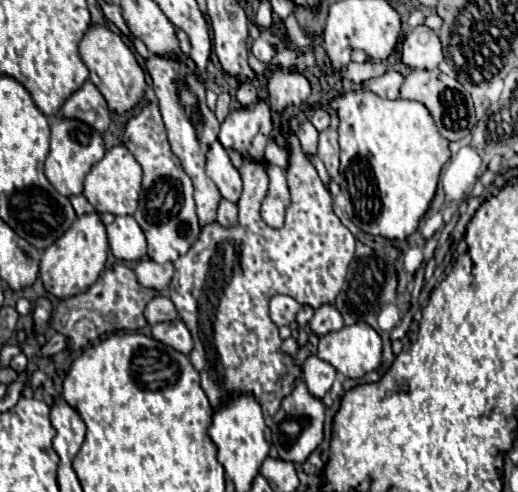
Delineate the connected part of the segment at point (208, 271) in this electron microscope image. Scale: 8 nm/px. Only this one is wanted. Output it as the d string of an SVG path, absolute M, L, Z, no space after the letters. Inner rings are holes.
M243 158L239 174L243 178L243 192L237 202L237 224L225 228L213 222L201 228L201 236L193 248L175 262L169 298L193 334L195 348L189 360L201 374L201 386L211 406L217 408L233 392L251 392L267 418L277 412L281 400L301 376L295 360L281 350L277 326L267 310L269 300L275 294L287 294L311 308L333 302L353 260L355 236L335 215L331 194L309 160L307 176L289 176L287 172L291 206L281 230L267 226L259 214L269 190L267 166ZM319 196L327 200L323 198L319 204ZM313 224L319 224L319 230L313 230Z

